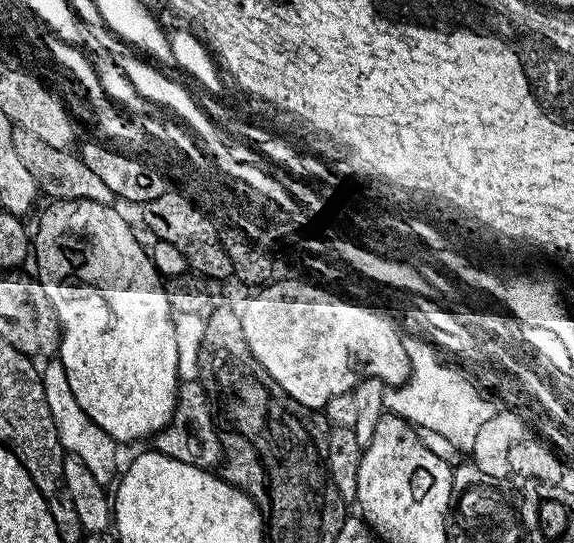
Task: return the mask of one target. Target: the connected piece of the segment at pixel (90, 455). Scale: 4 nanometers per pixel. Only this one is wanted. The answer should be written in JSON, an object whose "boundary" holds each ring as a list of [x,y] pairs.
{"boundary":[[[47,361],[42,364],[41,374],[43,388],[45,389],[45,401],[49,401],[49,409],[53,413],[53,421],[59,430],[61,445],[67,455],[77,457],[97,481],[107,485],[116,478],[115,450],[117,444],[109,437],[109,433],[102,431],[97,424],[77,405],[77,397],[73,397],[73,389],[69,389],[69,377],[65,377],[65,369],[58,361]]]}

